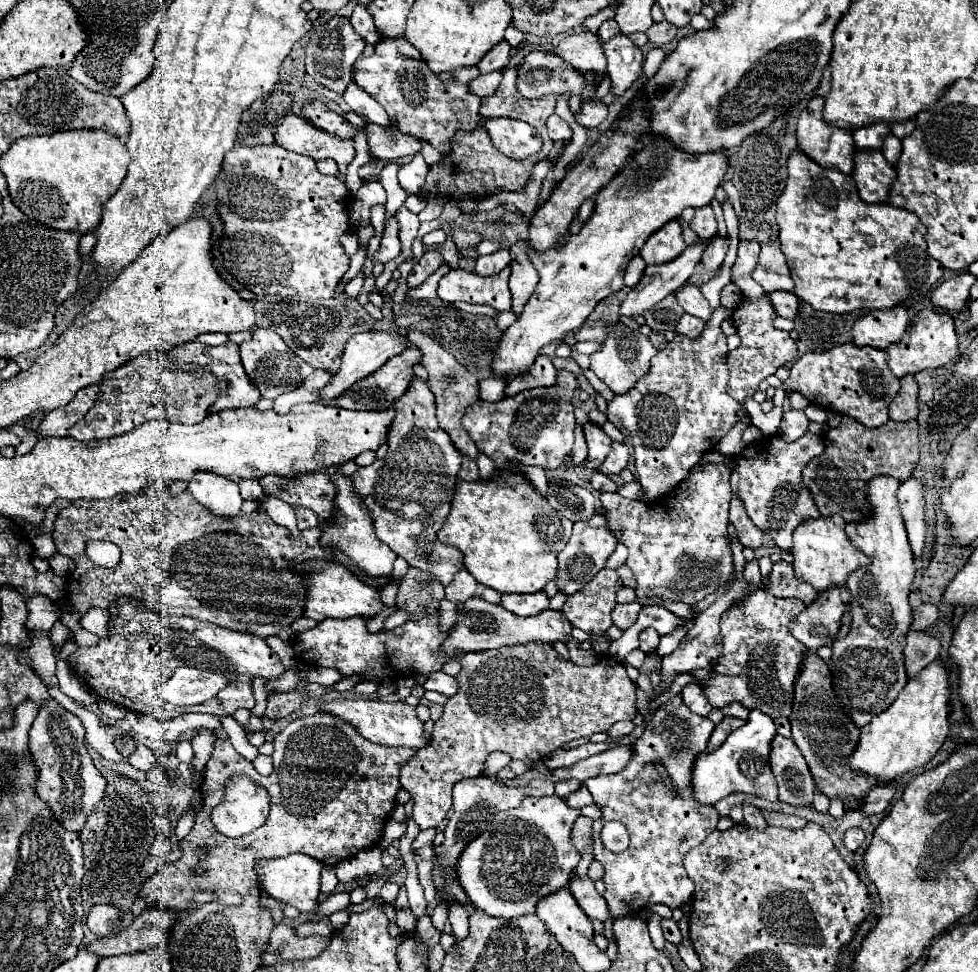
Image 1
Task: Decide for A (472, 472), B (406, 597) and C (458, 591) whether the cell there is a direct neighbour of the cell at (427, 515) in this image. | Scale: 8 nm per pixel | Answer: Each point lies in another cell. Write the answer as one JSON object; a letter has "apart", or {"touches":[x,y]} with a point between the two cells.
{"A":{"touches":[459,468]},"B":{"touches":[429,574]},"C":{"touches":[454,576]}}

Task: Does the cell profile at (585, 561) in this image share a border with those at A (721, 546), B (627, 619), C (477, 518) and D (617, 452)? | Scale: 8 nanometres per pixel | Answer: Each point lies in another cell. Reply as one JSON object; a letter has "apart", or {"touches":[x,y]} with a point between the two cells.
{"A":{"touches":[608,528]},"B":"apart","C":{"touches":[560,550]},"D":"apart"}

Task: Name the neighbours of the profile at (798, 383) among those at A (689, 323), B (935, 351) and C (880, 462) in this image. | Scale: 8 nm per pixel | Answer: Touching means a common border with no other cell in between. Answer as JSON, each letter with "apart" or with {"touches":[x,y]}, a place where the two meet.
{"A":"apart","B":{"touches":[889,367]},"C":{"touches":[863,423]}}

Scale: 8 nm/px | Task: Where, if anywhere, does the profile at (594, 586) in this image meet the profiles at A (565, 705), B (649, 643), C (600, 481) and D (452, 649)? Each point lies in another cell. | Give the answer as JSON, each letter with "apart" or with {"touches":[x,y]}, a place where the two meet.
{"A":"apart","B":"apart","C":"apart","D":{"touches":[566,618]}}

